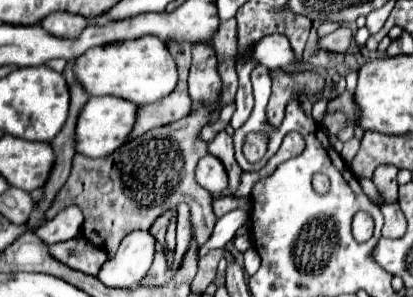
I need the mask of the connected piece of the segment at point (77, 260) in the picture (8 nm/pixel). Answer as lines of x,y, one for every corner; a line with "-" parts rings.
83,236
75,238
75,240
51,244
49,250
51,250
51,256
57,258
59,262
63,262
69,268
79,270
83,274
91,274
91,276
97,276
101,266
107,260
105,250
99,250
91,242
85,242

